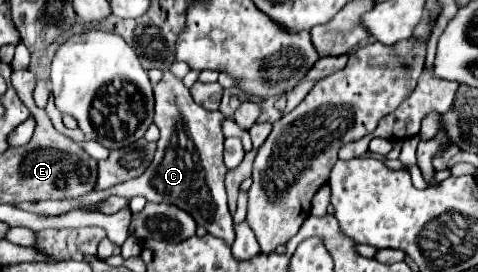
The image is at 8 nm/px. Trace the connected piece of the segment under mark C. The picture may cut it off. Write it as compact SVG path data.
M165 71L163 79L153 87L155 91L155 117L153 123L161 131L161 139L157 143L155 159L151 161L149 169L127 183L119 183L111 189L103 191L91 191L77 199L65 199L65 201L33 201L33 203L19 203L17 207L41 217L59 217L75 209L85 209L87 205L95 205L105 201L111 195L133 199L137 195L145 197L151 203L171 203L183 211L187 211L197 225L205 227L207 233L213 237L225 239L229 245L235 237L233 233L233 217L227 209L227 195L225 195L225 173L227 167L223 163L223 133L221 133L221 121L223 115L219 111L207 111L199 107L189 89L183 85L179 77L175 77L171 71Z

